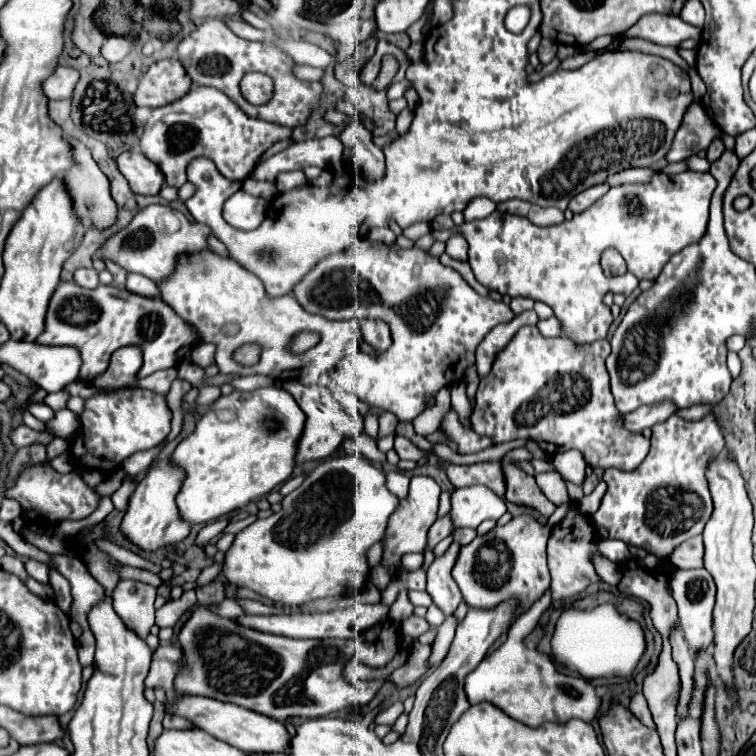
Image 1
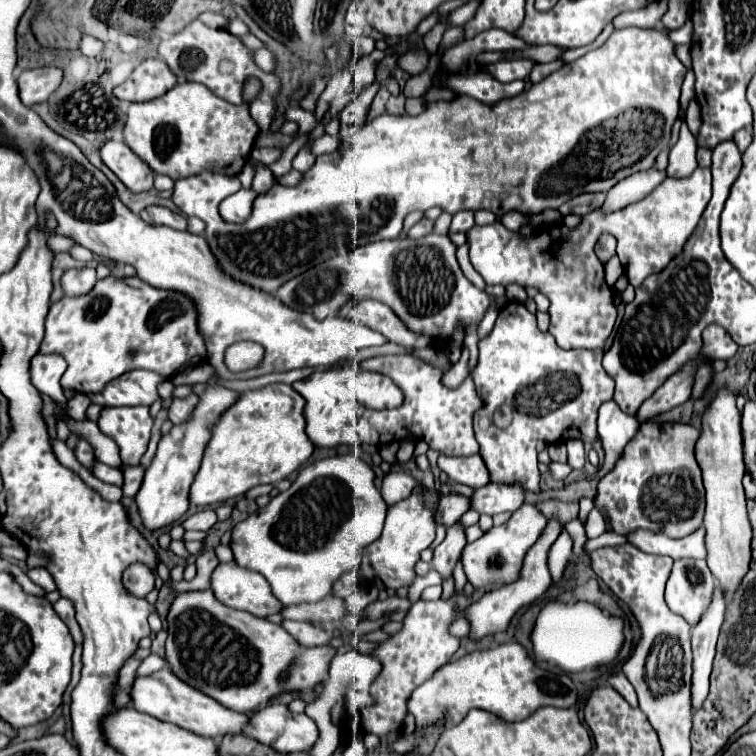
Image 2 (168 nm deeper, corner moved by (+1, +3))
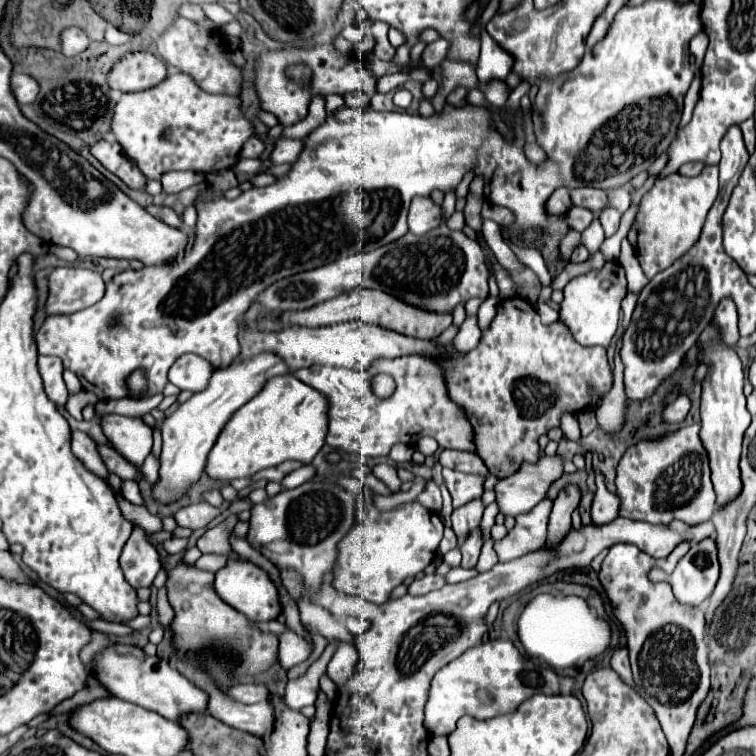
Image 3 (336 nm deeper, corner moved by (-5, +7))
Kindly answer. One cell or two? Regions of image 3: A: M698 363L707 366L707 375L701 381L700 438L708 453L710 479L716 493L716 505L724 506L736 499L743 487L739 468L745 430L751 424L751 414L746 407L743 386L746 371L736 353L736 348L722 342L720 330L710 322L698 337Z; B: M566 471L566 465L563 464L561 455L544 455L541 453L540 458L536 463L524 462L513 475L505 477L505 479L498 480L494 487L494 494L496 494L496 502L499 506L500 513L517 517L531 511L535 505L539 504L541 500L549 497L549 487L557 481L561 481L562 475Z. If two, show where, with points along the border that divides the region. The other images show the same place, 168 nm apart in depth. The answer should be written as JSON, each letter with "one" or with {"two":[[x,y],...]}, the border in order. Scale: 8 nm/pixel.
{"A":"one","B":"one"}

